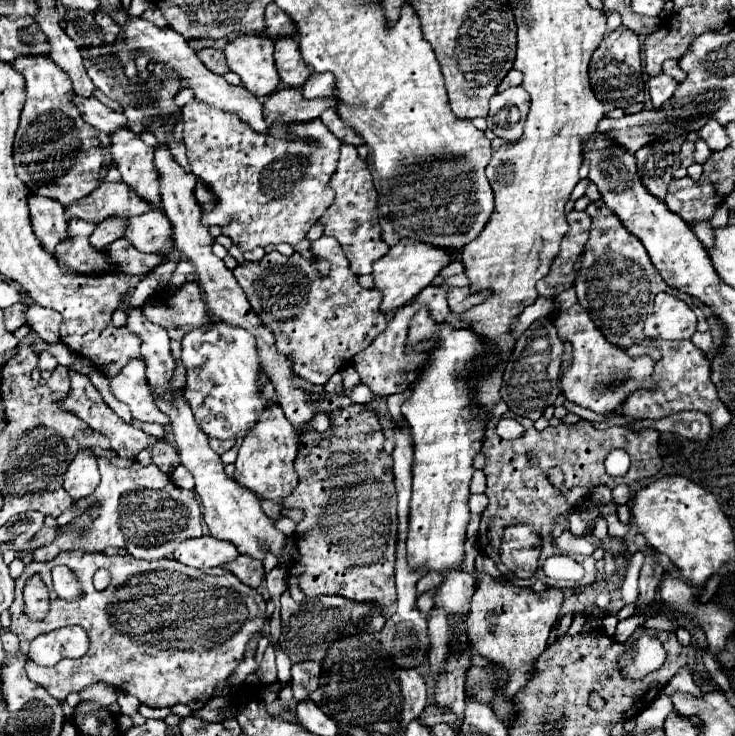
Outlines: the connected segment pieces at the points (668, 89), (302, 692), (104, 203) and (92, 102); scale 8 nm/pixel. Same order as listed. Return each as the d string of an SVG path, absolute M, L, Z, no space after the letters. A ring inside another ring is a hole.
M660 74L660 76L650 78L648 86L650 86L650 98L652 98L654 108L660 108L674 94L678 82L666 74Z
M298 662L292 666L292 692L294 698L300 702L308 698L310 692L318 688L318 678L320 678L320 662Z
M104 182L100 184L98 190L88 194L86 198L66 206L66 220L86 220L86 222L102 222L106 218L130 218L130 216L140 216L146 210L152 210L152 206L146 206L142 198L130 190L124 182Z
M74 96L74 102L76 102L84 122L90 124L92 128L100 130L106 136L114 134L120 128L130 128L130 122L124 114L118 114L118 112L110 110L108 106L104 106L96 98L78 98L78 96Z

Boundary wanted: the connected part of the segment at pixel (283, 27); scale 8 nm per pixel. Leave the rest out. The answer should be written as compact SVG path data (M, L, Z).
M270 4L266 8L266 32L270 36L274 36L274 38L292 34L292 20L290 20L290 16L284 10L280 10L278 6L274 6L274 4Z

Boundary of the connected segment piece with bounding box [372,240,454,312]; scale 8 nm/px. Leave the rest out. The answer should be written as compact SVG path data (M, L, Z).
M400 240L400 244L392 246L386 256L374 262L374 282L376 290L382 292L382 312L396 312L404 304L408 304L412 298L416 298L438 274L442 268L446 268L454 260L452 252L440 246L430 246L414 240Z

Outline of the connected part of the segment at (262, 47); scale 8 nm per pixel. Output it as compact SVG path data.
M242 34L224 48L228 66L240 74L242 84L254 96L270 96L278 90L280 76L274 66L274 40L264 36Z

